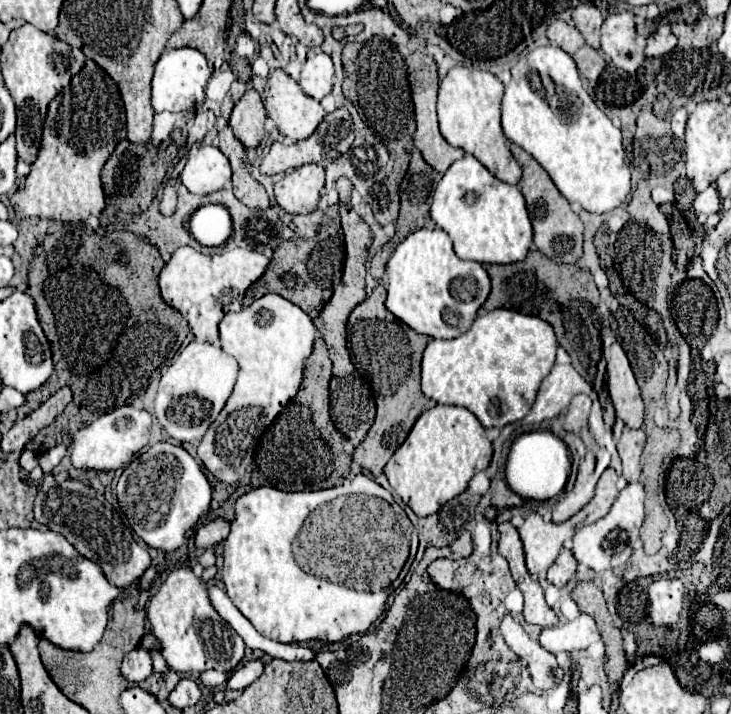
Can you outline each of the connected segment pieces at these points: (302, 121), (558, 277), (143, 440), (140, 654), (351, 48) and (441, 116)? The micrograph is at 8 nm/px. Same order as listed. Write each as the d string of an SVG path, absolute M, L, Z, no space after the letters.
M276 69L276 71L270 73L268 83L264 87L264 93L262 93L262 103L266 107L268 117L276 123L280 135L290 137L292 141L302 141L302 139L310 137L316 131L316 127L320 125L320 121L324 119L324 115L326 115L322 105L316 99L308 97L300 89L300 85L288 73L284 73L282 69Z
M536 247L530 249L528 257L518 263L510 265L482 265L492 281L492 291L486 299L486 303L480 309L480 315L498 307L512 309L524 315L536 315L550 323L554 331L558 333L558 343L568 351L572 357L572 367L592 385L596 377L596 365L602 357L602 343L598 329L594 327L590 319L590 305L584 305L586 301L582 293L598 293L596 285L588 271L578 269L578 285L576 285L576 267L574 265L558 265L544 257Z
M132 405L118 407L116 411L98 417L94 423L82 427L72 437L72 465L86 471L116 471L120 467L126 467L134 459L134 455L148 443L150 425L152 417L148 415L148 411L134 409Z
M134 649L132 653L128 653L124 657L120 671L132 683L140 683L140 681L148 679L152 675L152 659L150 659L150 653L144 651L144 649Z
M374 37L362 45L348 43L342 53L342 63L346 77L342 85L344 97L356 105L372 133L386 145L394 165L388 179L384 179L384 185L388 187L388 193L398 193L398 187L408 171L408 145L412 145L412 135L416 131L414 103L410 97L406 63L400 57L400 53L392 47L392 43L380 37Z
M454 67L440 81L438 121L440 121L442 137L452 147L460 147L466 153L474 155L496 179L516 185L522 179L522 169L512 157L500 127L502 93L504 93L504 85L492 73L468 69L468 67Z

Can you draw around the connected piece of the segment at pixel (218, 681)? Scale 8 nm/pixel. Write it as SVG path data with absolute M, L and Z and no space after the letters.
M210 669L210 671L204 671L198 681L200 681L202 685L206 685L206 687L218 687L218 685L222 685L226 679L228 679L228 673Z

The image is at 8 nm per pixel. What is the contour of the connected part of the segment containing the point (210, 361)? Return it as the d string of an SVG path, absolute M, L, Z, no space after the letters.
M192 341L160 379L158 395L154 401L158 423L166 429L172 439L180 443L200 441L206 429L214 423L220 409L224 407L228 395L232 393L236 373L236 359L224 353L218 345Z

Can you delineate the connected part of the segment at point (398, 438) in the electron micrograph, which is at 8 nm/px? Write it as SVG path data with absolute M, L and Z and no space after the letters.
M378 285L348 319L348 351L358 373L370 381L376 395L376 419L366 439L354 449L354 461L374 477L382 473L388 459L404 443L414 421L424 411L428 399L420 391L420 361L428 345L428 337L412 331L396 319L386 307L386 289Z

